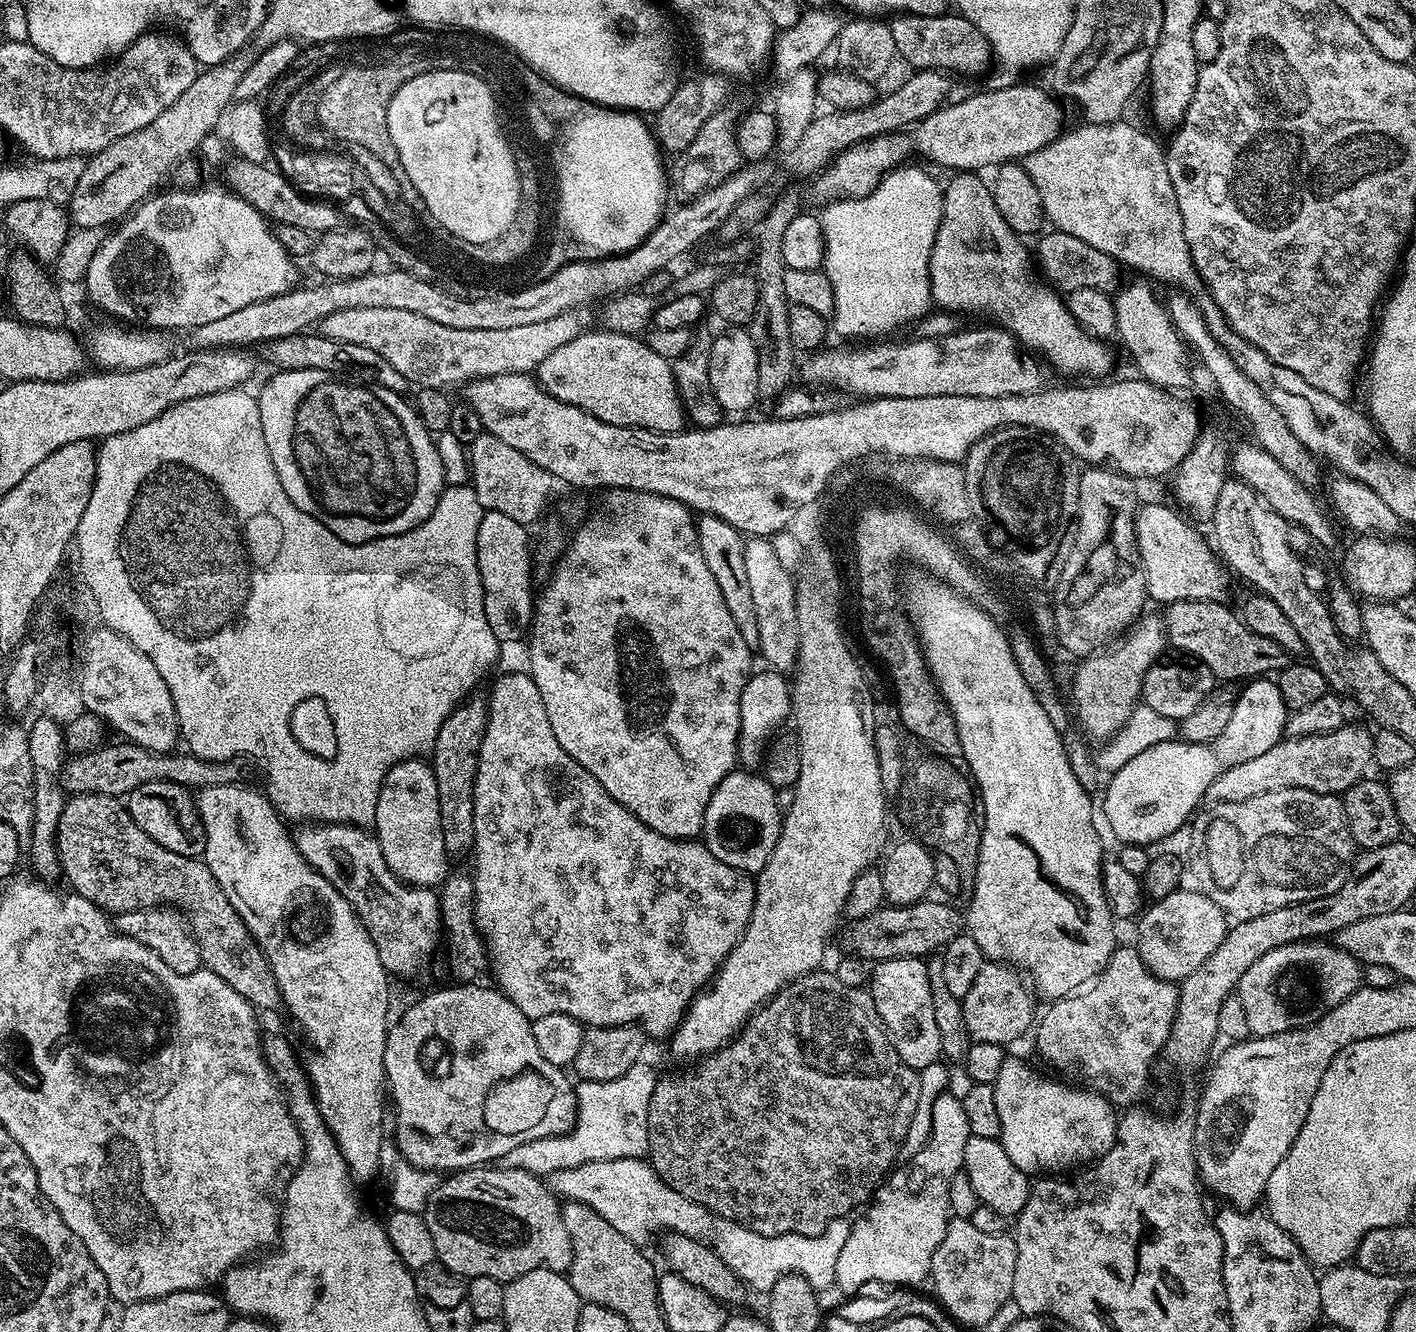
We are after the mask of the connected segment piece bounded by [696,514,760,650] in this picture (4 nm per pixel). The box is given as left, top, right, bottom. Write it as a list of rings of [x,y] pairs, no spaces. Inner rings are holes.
[[[707,514],[697,519],[696,529],[706,566],[710,566],[710,574],[714,574],[718,590],[722,590],[722,598],[726,598],[726,606],[730,609],[730,618],[734,618],[734,626],[738,626],[738,634],[742,634],[749,648],[759,649],[758,618],[754,615],[754,598],[750,595],[750,582],[746,575],[745,537],[734,526],[730,526],[730,522]]]

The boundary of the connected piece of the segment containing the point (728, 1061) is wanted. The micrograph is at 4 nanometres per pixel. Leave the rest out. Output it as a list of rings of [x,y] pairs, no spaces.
[[[824,971],[809,972],[807,976],[799,976],[793,984],[786,985],[760,1011],[752,1013],[748,1023],[728,1045],[711,1056],[703,1057],[695,1066],[689,1067],[692,1068],[689,1072],[681,1076],[661,1075],[650,1098],[648,1156],[656,1175],[663,1178],[666,1186],[698,1202],[715,1216],[738,1222],[763,1236],[817,1236],[828,1229],[831,1220],[851,1217],[856,1207],[859,1209],[867,1205],[897,1163],[899,1148],[918,1107],[920,1073],[902,1062],[896,1045],[892,1043],[880,1020],[871,991],[867,987],[842,986],[835,974]]]

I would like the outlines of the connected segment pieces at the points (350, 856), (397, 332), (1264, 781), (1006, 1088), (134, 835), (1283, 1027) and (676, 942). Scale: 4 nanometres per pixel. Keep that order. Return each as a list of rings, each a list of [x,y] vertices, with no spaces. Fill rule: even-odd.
[[[304,822],[299,825],[300,833],[295,833],[296,849],[306,858],[311,868],[316,868],[331,882],[334,890],[350,902],[356,916],[364,923],[374,946],[378,950],[378,958],[382,958],[382,966],[393,977],[416,976],[432,960],[436,952],[436,943],[442,940],[442,921],[440,903],[437,893],[430,888],[416,888],[413,884],[405,884],[399,880],[386,866],[386,858],[382,858],[382,846],[368,828],[358,828],[355,824],[321,824]]]
[[[364,306],[326,314],[318,321],[318,332],[334,342],[366,346],[382,354],[407,378],[409,385],[448,390],[451,384],[464,386],[494,374],[535,373],[554,350],[574,342],[574,338],[593,327],[592,310],[588,306],[571,308],[558,314],[558,318],[545,318],[531,326],[509,326],[506,330],[454,330],[454,326],[430,322],[430,318],[410,314],[410,310]]]
[[[1346,722],[1338,730],[1332,732],[1319,732],[1314,735],[1288,736],[1266,750],[1257,758],[1247,759],[1246,762],[1232,766],[1230,770],[1223,771],[1207,788],[1205,799],[1211,803],[1245,801],[1246,798],[1256,797],[1258,794],[1270,793],[1278,789],[1300,788],[1314,793],[1328,795],[1342,794],[1351,785],[1354,785],[1367,773],[1366,768],[1371,767],[1373,752],[1373,733],[1364,727]]]
[[[1010,1056],[1004,1060],[993,1085],[1001,1144],[1014,1166],[1029,1176],[1062,1174],[1078,1164],[1093,1163],[1108,1153],[1116,1141],[1115,1107],[1100,1093],[1063,1083],[1034,1072]]]
[[[90,792],[69,795],[65,799],[62,816],[58,818],[56,853],[60,855],[63,879],[68,879],[67,887],[71,891],[94,902],[94,906],[109,914],[157,906],[171,906],[179,910],[186,917],[188,928],[196,939],[203,967],[218,974],[222,982],[234,986],[234,990],[238,990],[238,994],[242,994],[242,998],[249,1000],[257,1009],[281,1007],[280,991],[264,951],[248,933],[248,928],[234,910],[230,898],[226,898],[226,890],[218,886],[218,878],[210,874],[210,866],[206,866],[203,859],[174,854],[174,850],[158,846],[158,842],[154,842],[154,838],[150,838],[146,830],[139,828],[134,818],[130,818],[127,807],[117,797]]]
[[[1319,939],[1301,940],[1299,944],[1287,944],[1286,946],[1278,946],[1278,950],[1270,950],[1266,954],[1262,954],[1262,958],[1258,958],[1258,962],[1254,962],[1254,966],[1250,966],[1250,970],[1246,970],[1246,974],[1242,974],[1238,995],[1242,1006],[1246,1009],[1246,1022],[1250,1022],[1250,1030],[1253,1037],[1258,1036],[1277,1036],[1279,1032],[1289,1032],[1295,1028],[1304,1028],[1308,1024],[1321,1020],[1327,1012],[1334,1010],[1334,1006],[1338,1006],[1350,994],[1354,994],[1356,989],[1362,984],[1362,965],[1360,961],[1348,952],[1336,947],[1332,942],[1321,942]]]
[[[527,671],[508,672],[492,684],[492,693],[487,693],[488,721],[478,753],[478,770],[474,786],[474,853],[476,852],[476,872],[472,877],[472,918],[476,921],[476,931],[488,954],[490,972],[496,975],[495,987],[503,992],[528,1020],[546,1018],[546,1014],[566,1014],[579,1020],[588,1028],[605,1028],[623,1024],[639,1024],[645,1037],[671,1037],[680,1025],[680,1019],[688,1010],[689,1004],[711,981],[720,969],[720,963],[728,957],[730,950],[742,937],[750,922],[750,914],[756,905],[756,886],[753,877],[737,868],[726,866],[710,854],[710,850],[695,839],[675,840],[669,836],[650,830],[634,814],[630,814],[604,787],[591,776],[584,767],[554,738],[550,722],[540,705],[538,686],[534,686]]]

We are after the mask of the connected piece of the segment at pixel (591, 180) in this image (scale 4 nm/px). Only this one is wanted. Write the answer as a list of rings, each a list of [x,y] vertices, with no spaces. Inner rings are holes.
[[[595,104],[594,116],[588,116],[588,120],[580,124],[572,124],[572,136],[568,136],[562,172],[564,188],[556,188],[558,198],[518,198],[514,220],[502,235],[490,243],[472,243],[462,239],[460,248],[452,248],[452,244],[448,244],[450,232],[433,218],[428,209],[421,209],[424,224],[428,224],[428,228],[436,228],[436,256],[424,256],[424,252],[416,252],[416,248],[403,246],[404,271],[466,299],[476,294],[492,294],[494,281],[496,290],[502,290],[512,284],[516,286],[518,282],[540,280],[566,260],[600,260],[638,247],[656,229],[666,212],[666,178],[660,160],[662,154],[653,131],[641,120],[635,113]],[[467,243],[472,252],[476,252],[476,248],[484,248],[488,256],[468,256],[468,252],[464,252],[464,244]]]

